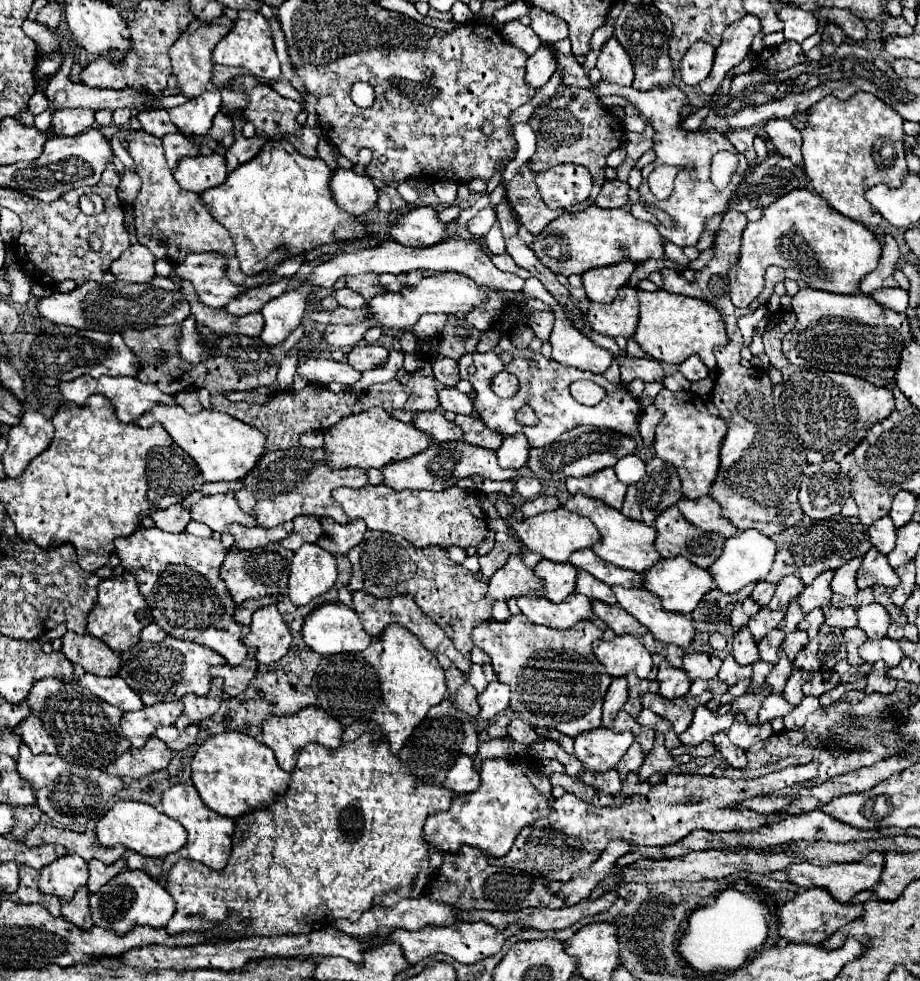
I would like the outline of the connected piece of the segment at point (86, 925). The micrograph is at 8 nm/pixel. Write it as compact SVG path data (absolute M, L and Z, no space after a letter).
M80 887L76 891L76 895L72 897L72 901L62 901L62 917L66 921L72 921L76 927L88 931L92 927L92 919L90 919L90 907L88 907L88 889Z

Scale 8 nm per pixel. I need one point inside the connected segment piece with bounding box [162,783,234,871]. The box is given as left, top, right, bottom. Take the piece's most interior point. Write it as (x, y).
(209, 835)

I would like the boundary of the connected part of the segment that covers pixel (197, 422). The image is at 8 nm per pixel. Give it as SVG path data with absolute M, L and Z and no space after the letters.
M180 405L174 407L154 407L136 419L136 425L150 427L152 421L164 425L168 435L182 447L188 455L194 457L206 481L236 481L244 479L266 453L266 439L264 433L256 427L238 421L220 411L200 411L196 415L188 415Z

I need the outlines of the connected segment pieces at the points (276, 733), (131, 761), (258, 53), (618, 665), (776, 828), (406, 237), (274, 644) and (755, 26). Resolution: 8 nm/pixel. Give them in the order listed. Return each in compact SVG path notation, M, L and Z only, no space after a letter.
M308 707L308 709L302 709L296 715L288 715L288 717L274 717L274 715L268 717L264 721L262 735L264 735L264 745L268 745L274 751L278 765L284 771L292 773L300 751L308 743L318 743L318 745L324 745L328 749L338 749L342 745L342 731L344 731L342 725L334 717L330 717L328 713L324 713L324 709L320 709L320 707Z
M152 735L142 749L130 749L128 753L120 755L106 771L110 775L122 777L124 781L142 779L144 775L166 769L170 759L172 759L172 751L158 737Z
M240 11L234 27L230 33L216 45L214 63L220 63L224 67L244 67L254 77L266 79L266 81L278 81L280 79L280 61L274 51L274 37L268 21L260 11Z
M614 637L612 641L596 641L592 645L596 659L606 667L610 677L624 677L634 673L646 679L652 671L652 657L634 637Z
M820 809L810 811L810 813L802 813L802 815L792 815L786 817L778 823L766 825L762 829L756 831L730 831L730 833L710 833L710 831L694 831L692 835L684 837L684 841L678 841L676 845L668 845L666 847L666 857L678 857L690 851L700 851L700 849L738 849L738 847L756 847L756 849L766 849L772 845L782 845L782 843L790 843L790 841L838 841L838 843L846 843L846 841L860 841L860 839L876 839L880 833L878 831L860 831L860 829L852 829L850 825L844 825L832 817L828 817L826 813L822 813Z
M418 207L400 215L390 235L406 247L432 247L448 239L448 225L438 219L434 207Z
M276 605L262 607L252 615L250 635L246 637L246 645L254 647L254 657L260 665L270 665L280 661L292 643L290 629Z
M744 15L724 31L722 43L714 55L714 67L710 75L704 79L704 83L700 83L700 89L706 95L714 95L724 75L748 57L752 39L758 31L760 31L760 21L758 17L752 17L752 15Z

